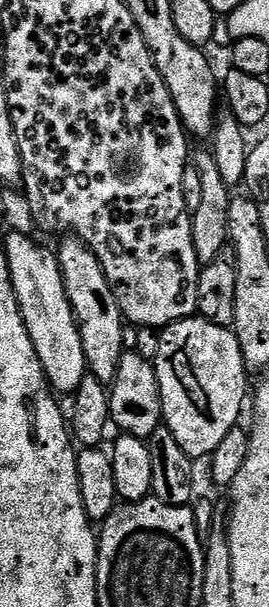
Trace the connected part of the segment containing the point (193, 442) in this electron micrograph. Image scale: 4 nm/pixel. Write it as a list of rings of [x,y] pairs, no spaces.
[[[197,315],[165,326],[160,336],[162,338],[158,341],[158,354],[153,354],[152,360],[160,383],[165,428],[170,429],[172,435],[176,435],[176,443],[180,443],[180,447],[191,459],[209,458],[210,454],[216,451],[216,447],[220,447],[224,435],[228,435],[228,431],[232,431],[239,424],[238,416],[242,413],[242,404],[245,401],[247,404],[248,401],[248,370],[242,358],[240,343],[233,328],[217,325]]]

